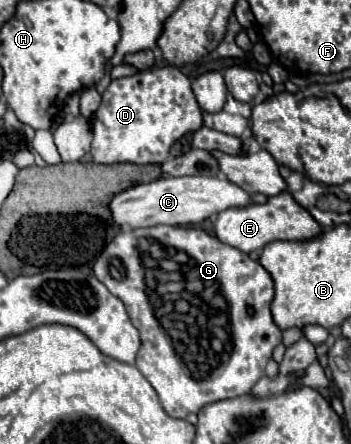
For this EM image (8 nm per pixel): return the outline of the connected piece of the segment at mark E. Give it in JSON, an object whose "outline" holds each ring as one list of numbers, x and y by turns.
{"outline":[[280,192,276,196,270,196,266,204,248,204,246,208,230,208,218,214,216,220,216,236,220,242,230,244,242,252,252,252,264,248,268,242,274,240,312,240,312,236,318,236,322,232,320,224,292,200,290,192]]}

